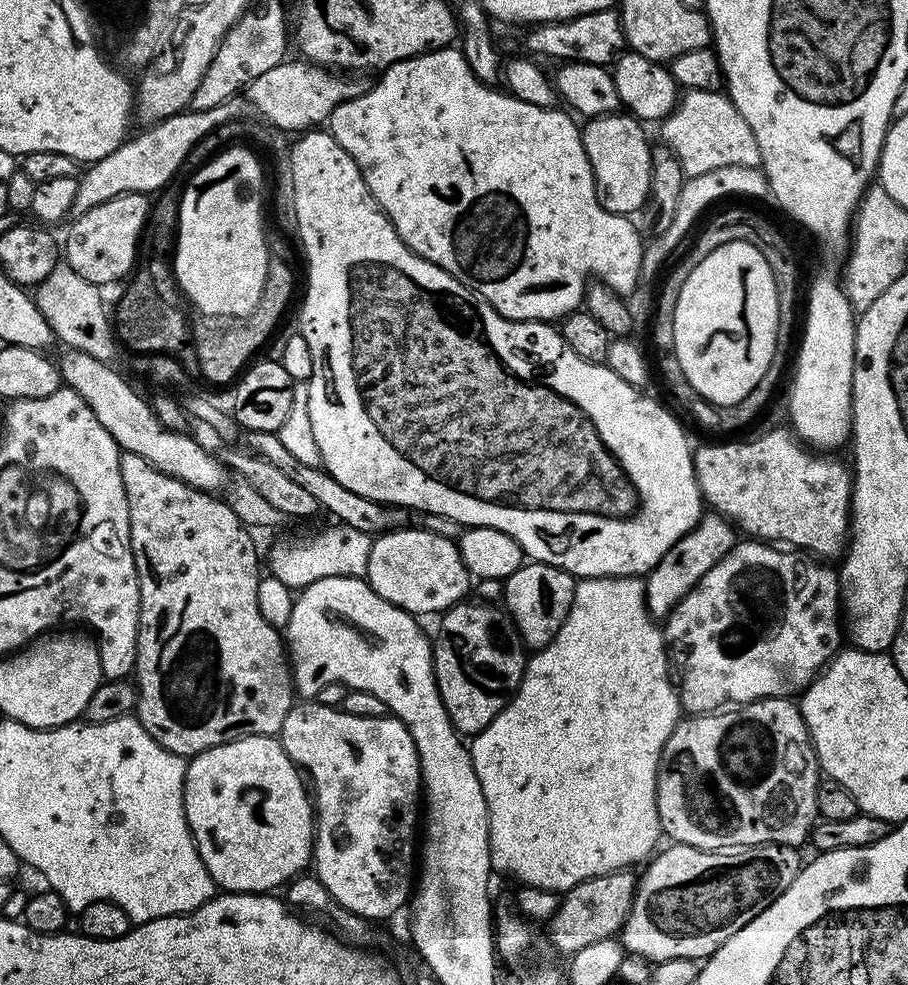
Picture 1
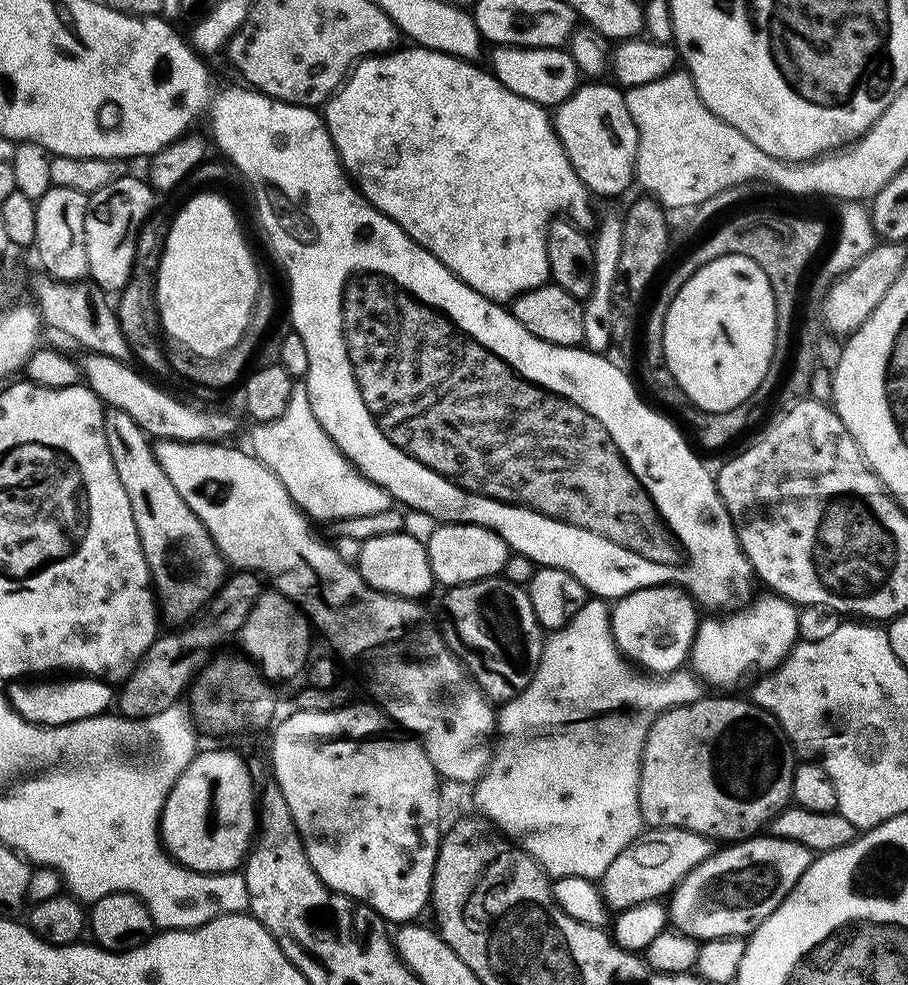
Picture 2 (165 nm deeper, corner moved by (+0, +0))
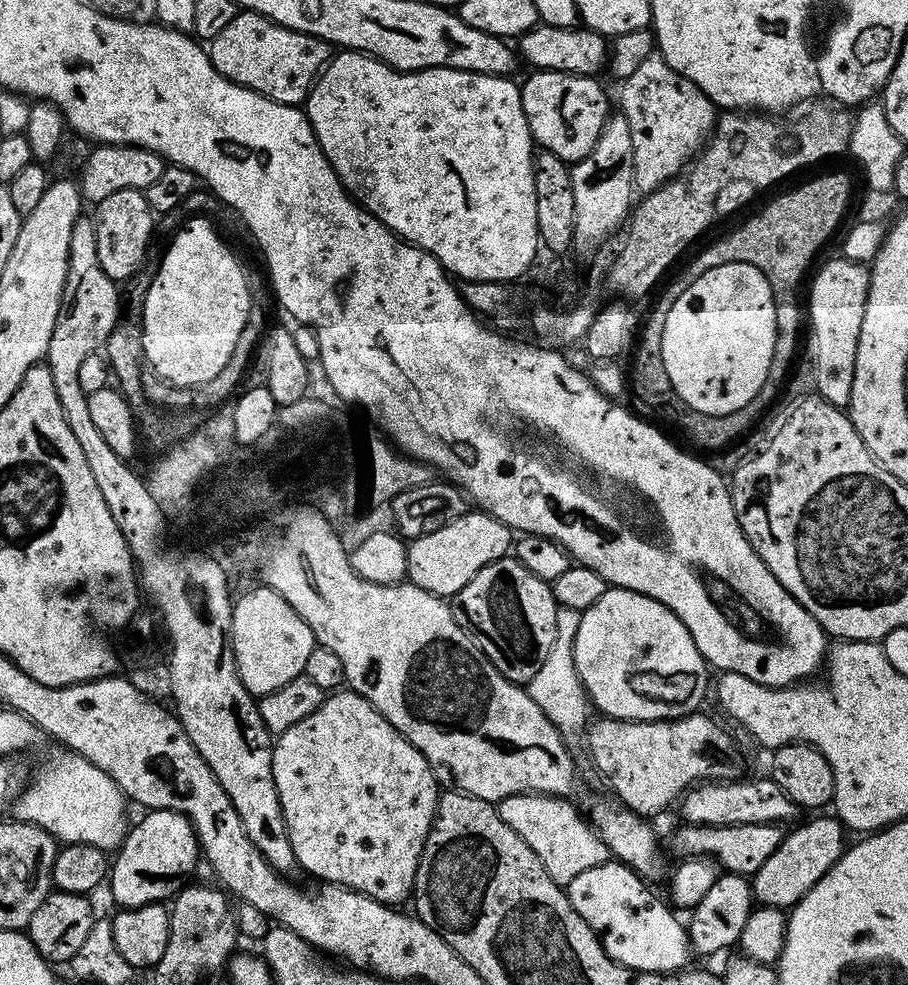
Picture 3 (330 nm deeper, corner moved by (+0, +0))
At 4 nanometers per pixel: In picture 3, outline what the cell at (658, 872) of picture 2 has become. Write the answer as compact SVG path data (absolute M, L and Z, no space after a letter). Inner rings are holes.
M681 823L681 828L672 836L672 852L671 855L676 858L711 858L725 873L735 874L745 878L751 878L762 866L762 862L766 862L766 858L770 858L770 854L774 854L774 850L778 850L782 839L782 830L780 824L723 824L721 828L715 828L709 824L689 824Z

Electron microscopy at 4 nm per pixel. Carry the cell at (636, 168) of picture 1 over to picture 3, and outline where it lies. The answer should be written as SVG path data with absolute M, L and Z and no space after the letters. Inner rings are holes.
M536 70L532 74L528 81L520 84L520 97L533 141L543 151L553 152L566 162L586 158L594 150L610 115L608 96L600 80L596 76L566 72Z

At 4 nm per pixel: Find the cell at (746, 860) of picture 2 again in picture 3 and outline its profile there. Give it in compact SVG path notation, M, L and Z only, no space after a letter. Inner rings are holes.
M828 814L817 815L820 816L817 820L794 829L789 836L787 833L781 839L778 850L774 850L774 854L770 854L770 858L762 862L756 875L751 877L753 897L761 905L769 908L791 909L840 861L846 851L845 829L839 819L824 815Z

